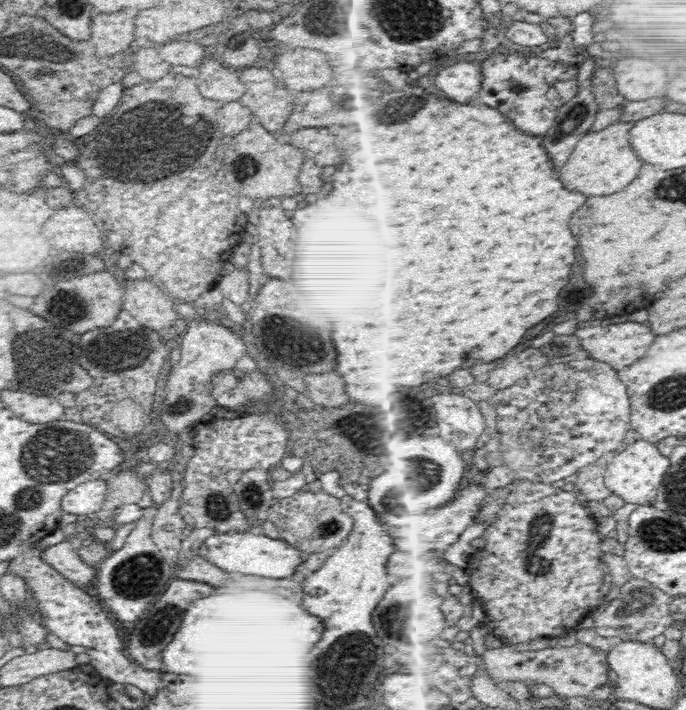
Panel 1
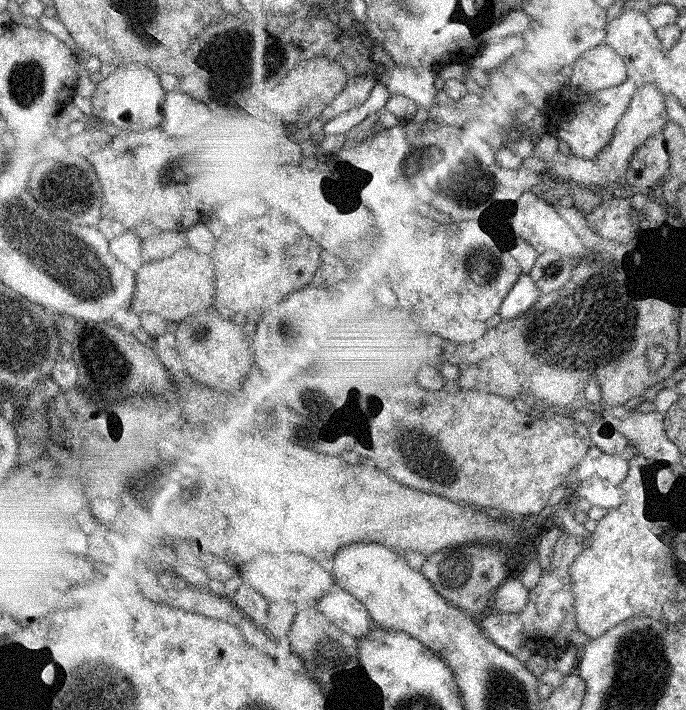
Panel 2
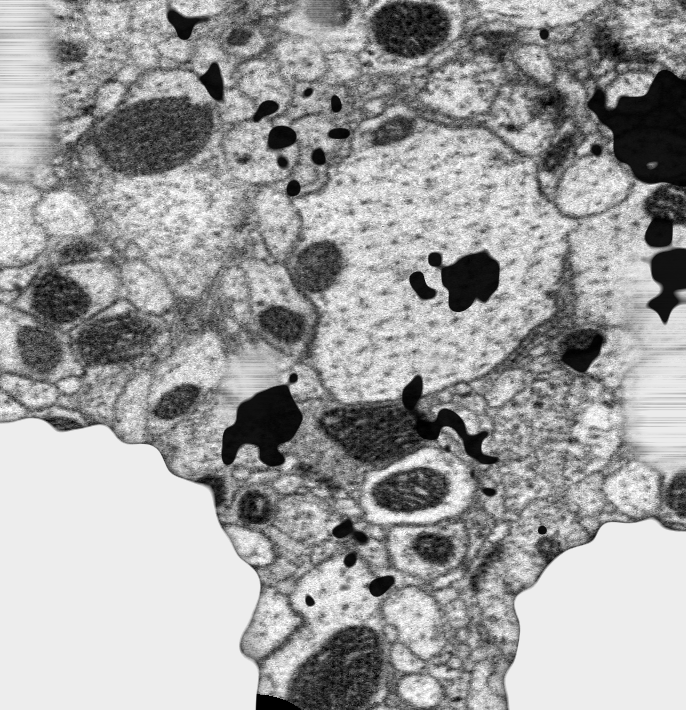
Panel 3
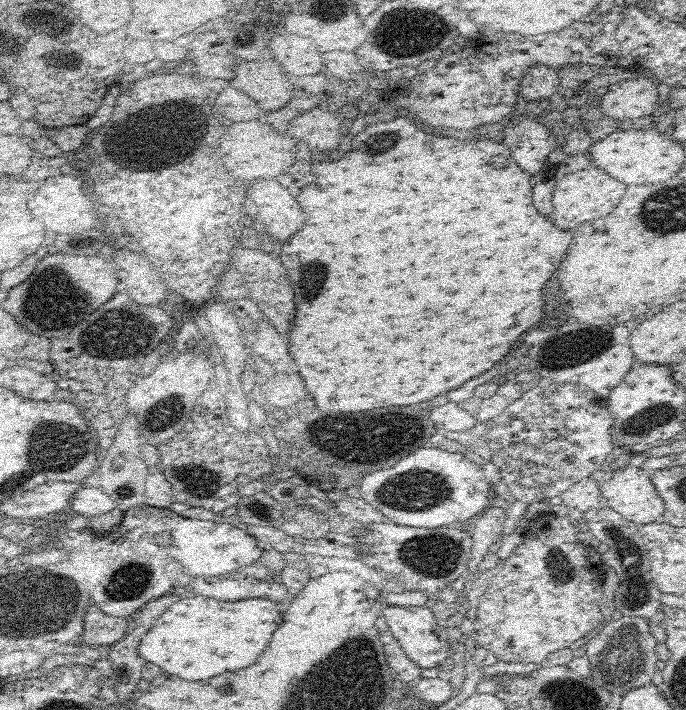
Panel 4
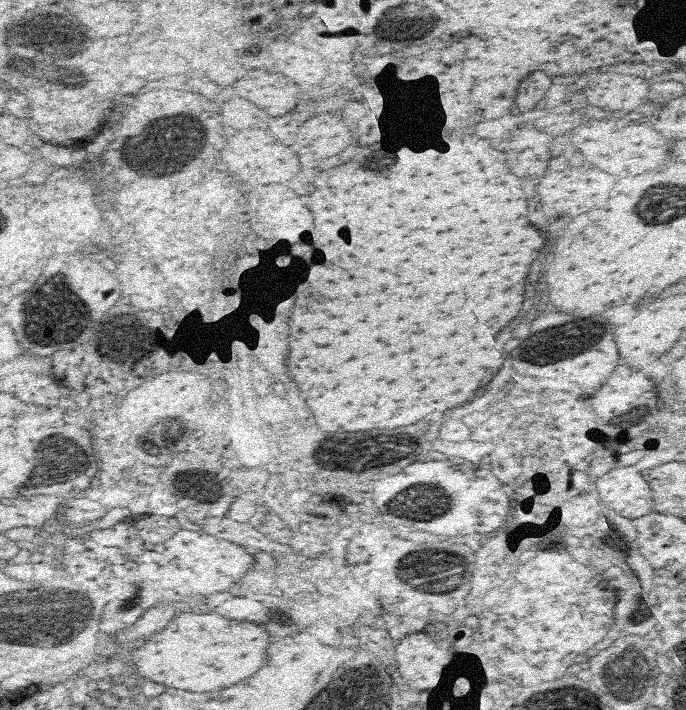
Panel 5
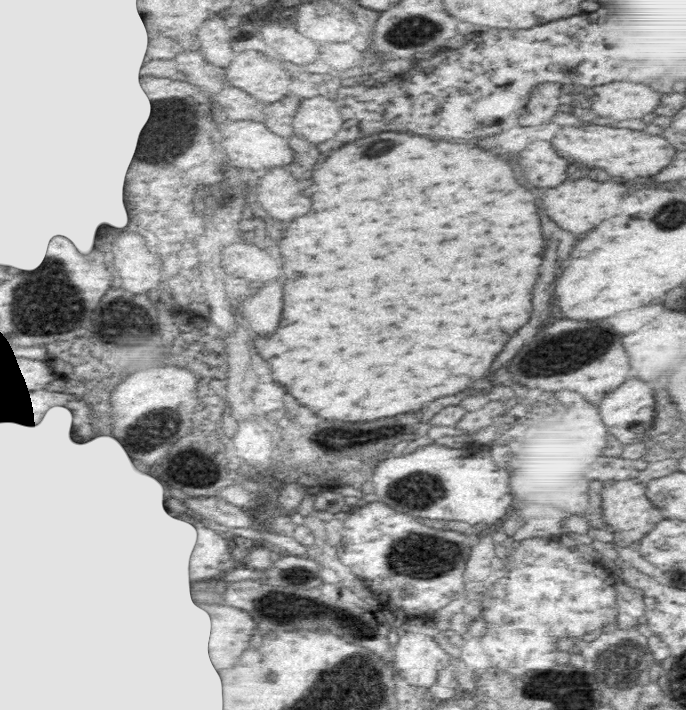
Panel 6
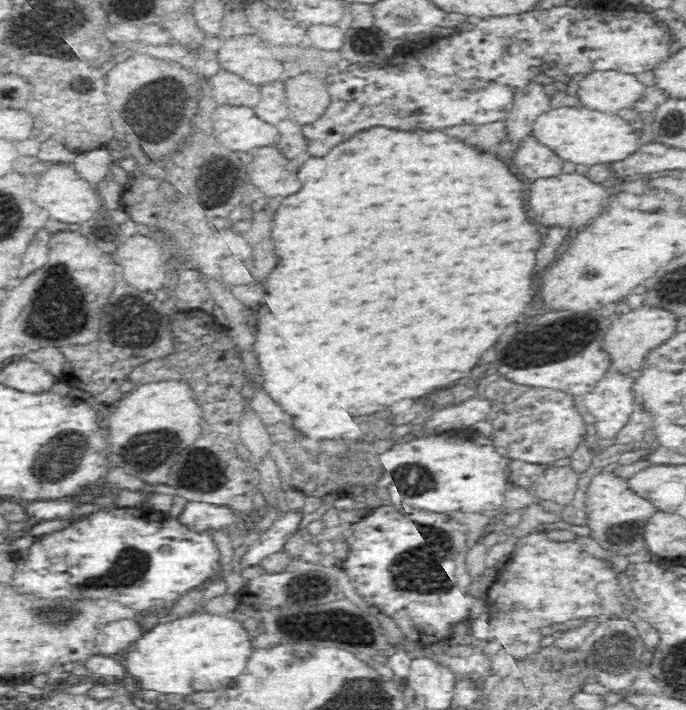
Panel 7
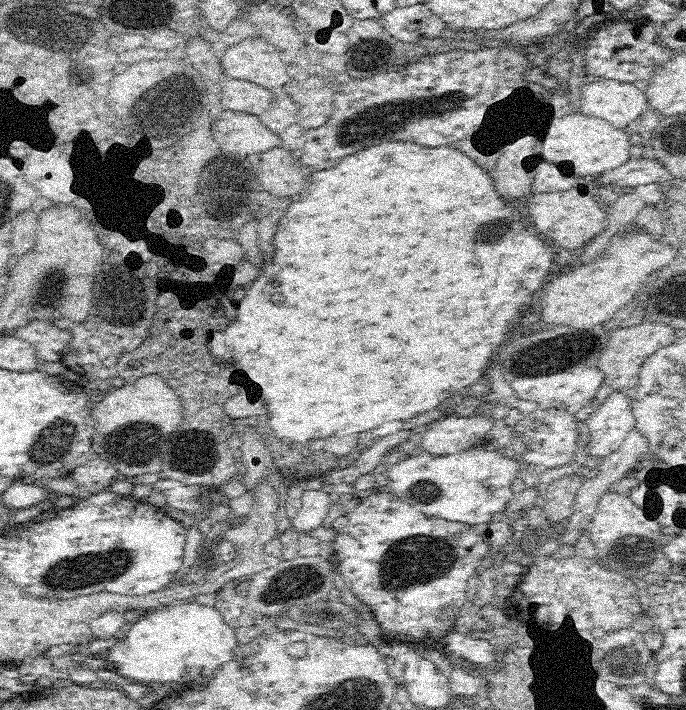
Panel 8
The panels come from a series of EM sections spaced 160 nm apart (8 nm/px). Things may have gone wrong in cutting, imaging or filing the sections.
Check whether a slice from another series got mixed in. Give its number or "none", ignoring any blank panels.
2

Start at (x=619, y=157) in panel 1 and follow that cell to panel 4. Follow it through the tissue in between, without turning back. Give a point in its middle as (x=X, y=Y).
(x=589, y=195)

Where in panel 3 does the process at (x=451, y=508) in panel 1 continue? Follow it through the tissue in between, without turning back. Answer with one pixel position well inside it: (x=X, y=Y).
(x=424, y=552)

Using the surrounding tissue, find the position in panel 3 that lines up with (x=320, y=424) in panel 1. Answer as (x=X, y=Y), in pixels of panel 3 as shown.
(x=319, y=415)

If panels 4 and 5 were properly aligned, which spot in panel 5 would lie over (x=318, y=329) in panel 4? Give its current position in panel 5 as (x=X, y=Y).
(x=324, y=340)

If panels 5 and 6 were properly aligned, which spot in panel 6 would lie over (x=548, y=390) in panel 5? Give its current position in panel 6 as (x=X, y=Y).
(x=554, y=401)

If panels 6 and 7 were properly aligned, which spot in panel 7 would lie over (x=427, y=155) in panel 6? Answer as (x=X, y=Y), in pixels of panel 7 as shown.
(x=419, y=144)

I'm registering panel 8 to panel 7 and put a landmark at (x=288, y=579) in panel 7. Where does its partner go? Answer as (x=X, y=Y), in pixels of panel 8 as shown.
(x=280, y=568)

